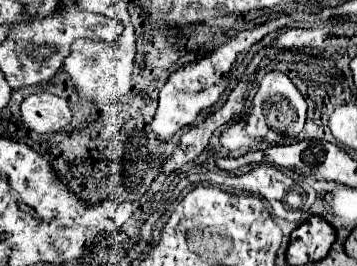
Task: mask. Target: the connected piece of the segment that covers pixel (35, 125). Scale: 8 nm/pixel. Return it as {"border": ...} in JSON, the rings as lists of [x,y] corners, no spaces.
{"border":[[[33,94],[21,104],[21,116],[29,130],[51,134],[63,130],[71,122],[71,108],[65,98],[55,94]]]}

